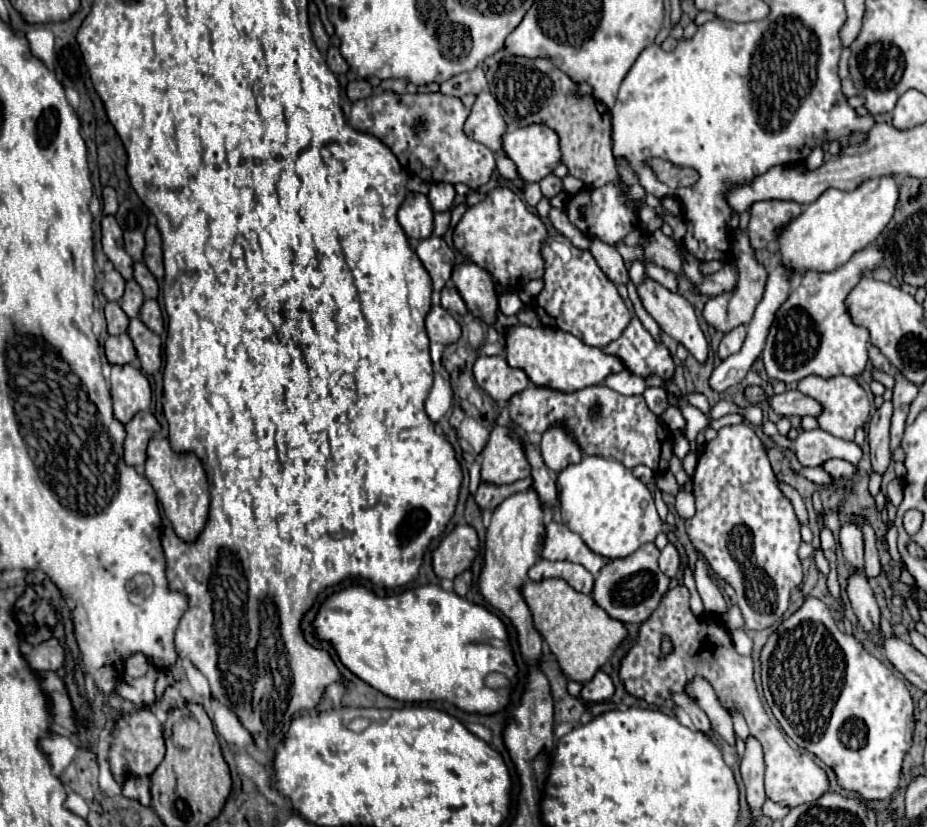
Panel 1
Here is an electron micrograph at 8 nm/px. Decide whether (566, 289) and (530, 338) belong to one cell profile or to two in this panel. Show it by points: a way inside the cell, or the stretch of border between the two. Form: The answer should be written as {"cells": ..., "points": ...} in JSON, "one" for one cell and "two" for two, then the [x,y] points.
{"cells":"two","points":[[542,326],[566,331],[587,345],[602,348]]}

